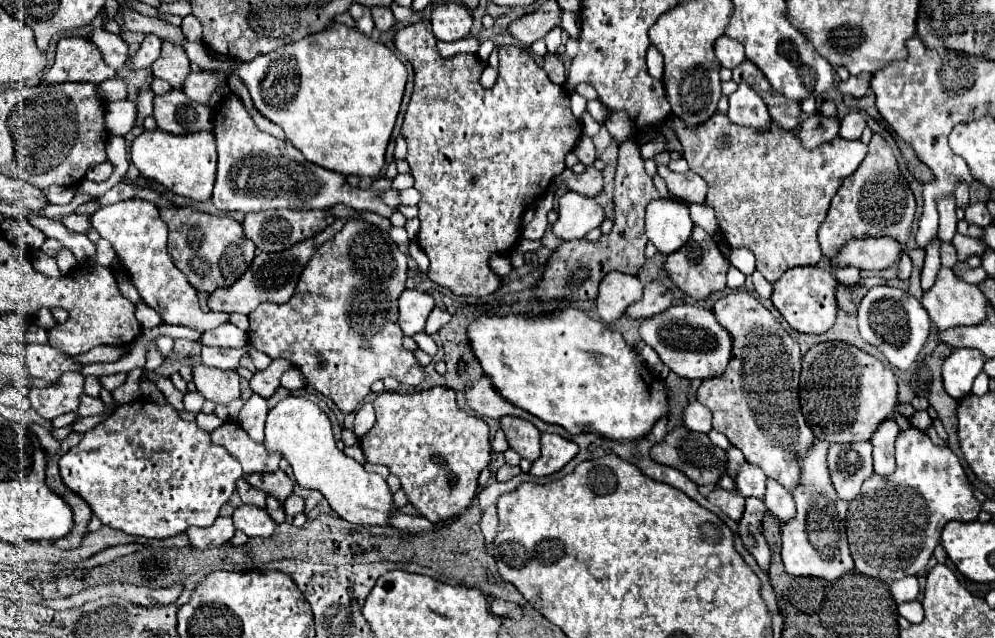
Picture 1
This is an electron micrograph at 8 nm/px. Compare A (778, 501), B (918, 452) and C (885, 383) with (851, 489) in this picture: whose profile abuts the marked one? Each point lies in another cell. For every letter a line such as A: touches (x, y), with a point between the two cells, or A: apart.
A: apart
B: touches (860, 488)
C: touches (849, 442)

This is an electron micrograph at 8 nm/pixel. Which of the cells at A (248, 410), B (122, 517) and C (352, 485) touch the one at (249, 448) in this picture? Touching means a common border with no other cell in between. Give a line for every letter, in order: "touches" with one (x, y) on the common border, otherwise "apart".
A: touches (248, 434)
B: touches (228, 452)
C: touches (271, 453)

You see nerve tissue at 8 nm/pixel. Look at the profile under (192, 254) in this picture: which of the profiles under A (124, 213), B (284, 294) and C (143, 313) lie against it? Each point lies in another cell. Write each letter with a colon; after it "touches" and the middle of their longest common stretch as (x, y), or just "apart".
A: touches (170, 255)
B: touches (239, 278)
C: apart

